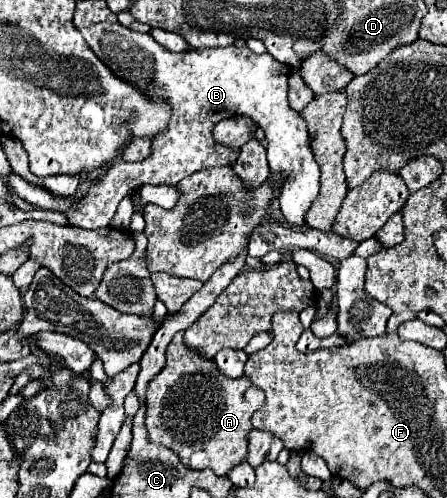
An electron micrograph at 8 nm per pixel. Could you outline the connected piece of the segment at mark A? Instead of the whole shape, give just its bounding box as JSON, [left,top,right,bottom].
[146,332,264,476]

